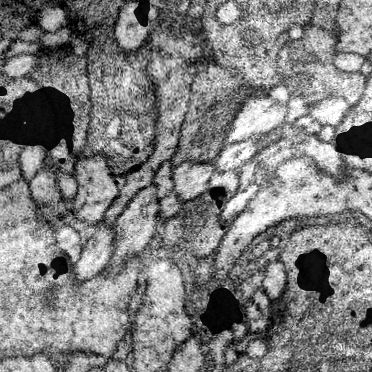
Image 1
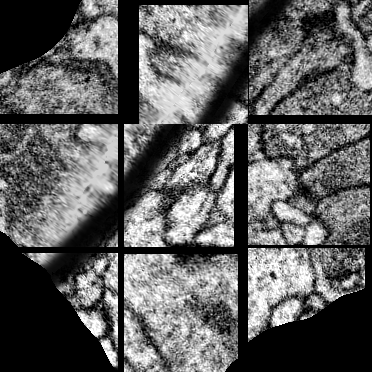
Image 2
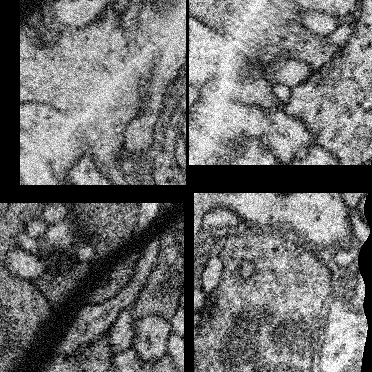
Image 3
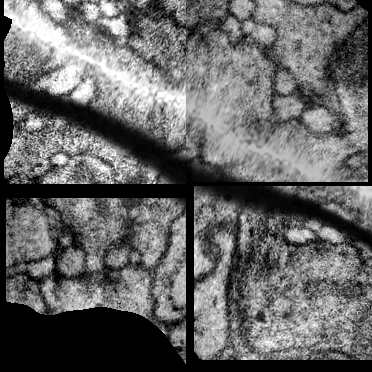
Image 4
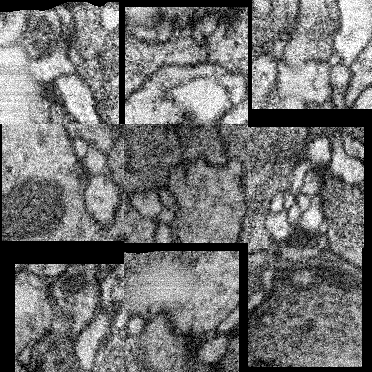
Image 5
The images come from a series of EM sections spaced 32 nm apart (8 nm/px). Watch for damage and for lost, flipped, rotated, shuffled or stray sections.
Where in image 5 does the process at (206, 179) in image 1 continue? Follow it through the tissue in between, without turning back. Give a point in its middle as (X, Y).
(313, 78)

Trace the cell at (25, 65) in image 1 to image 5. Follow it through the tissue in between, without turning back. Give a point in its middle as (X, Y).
(278, 229)

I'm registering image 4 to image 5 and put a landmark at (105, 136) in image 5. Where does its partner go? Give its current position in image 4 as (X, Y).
(260, 122)

